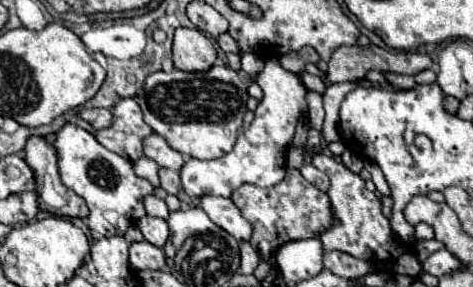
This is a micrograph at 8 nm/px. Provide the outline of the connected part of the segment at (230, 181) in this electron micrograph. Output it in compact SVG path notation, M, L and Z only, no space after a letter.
M278 58L266 60L266 66L258 74L256 82L264 90L264 100L258 104L250 128L238 136L238 142L232 148L232 152L228 152L218 160L190 158L182 166L180 178L188 196L212 194L212 196L230 198L230 194L246 182L256 186L274 186L284 178L286 150L292 144L298 118L308 114L308 102L306 102L308 90L298 78L298 74L282 68Z

